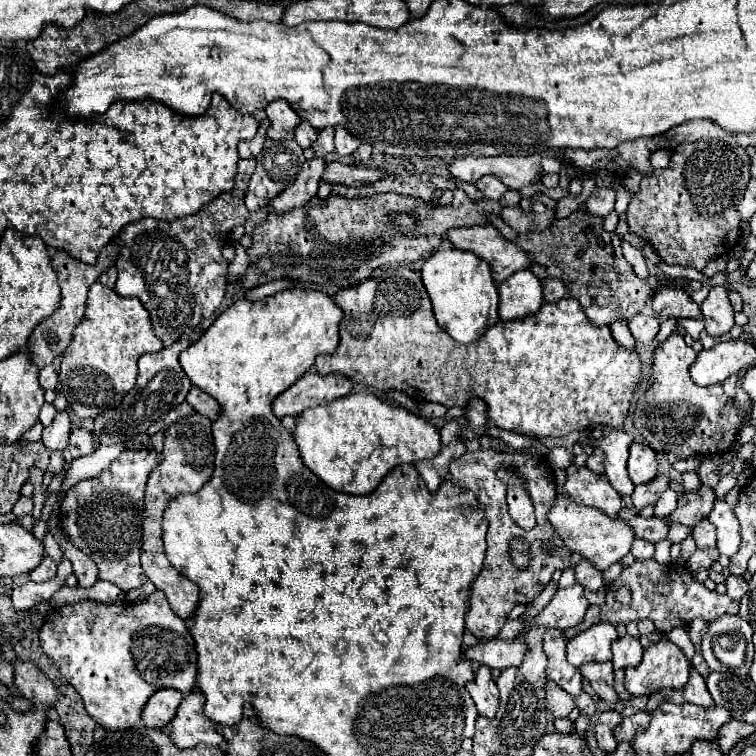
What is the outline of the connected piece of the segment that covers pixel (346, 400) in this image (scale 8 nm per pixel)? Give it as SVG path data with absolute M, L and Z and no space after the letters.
M370 393L346 395L334 403L306 409L298 415L294 437L306 467L312 467L328 487L348 495L368 495L394 467L440 453L436 427Z

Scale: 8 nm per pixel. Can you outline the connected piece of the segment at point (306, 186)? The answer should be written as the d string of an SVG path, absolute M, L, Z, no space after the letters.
M314 157L314 159L306 161L300 175L296 177L296 181L288 189L284 189L276 199L272 199L272 203L268 205L266 211L284 213L284 211L292 211L296 207L304 207L304 203L308 203L312 197L316 197L324 169L326 169L326 159Z

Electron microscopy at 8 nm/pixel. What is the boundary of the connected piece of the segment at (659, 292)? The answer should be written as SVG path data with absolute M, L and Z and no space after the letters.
M658 287L652 299L652 309L658 317L702 319L700 307L680 287Z

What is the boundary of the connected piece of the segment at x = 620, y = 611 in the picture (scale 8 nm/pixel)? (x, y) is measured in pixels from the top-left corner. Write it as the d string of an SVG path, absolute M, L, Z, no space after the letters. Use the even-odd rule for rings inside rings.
M654 559L650 561L634 561L630 567L626 567L620 577L608 585L606 591L606 603L602 607L590 605L590 609L586 611L584 621L574 627L564 631L564 635L570 639L574 637L578 631L586 631L588 627L596 625L596 623L638 623L640 619L650 619L656 625L656 631L660 633L668 633L674 627L686 627L694 617L704 617L704 619L718 619L720 615L736 615L738 613L738 601L730 599L728 595L720 595L716 591L708 591L702 583L698 583L684 565L678 563L670 563L670 565L658 565ZM620 587L630 587L632 593L632 601L630 605L622 605L616 601L616 591Z

